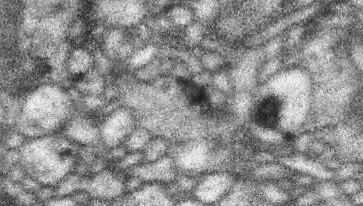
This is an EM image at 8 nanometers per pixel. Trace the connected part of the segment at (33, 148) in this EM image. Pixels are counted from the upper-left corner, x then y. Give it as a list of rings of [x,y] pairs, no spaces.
[[[62,130],[54,135],[26,138],[17,148],[21,155],[17,166],[27,177],[32,177],[43,186],[55,188],[75,171],[80,147],[68,139]]]

